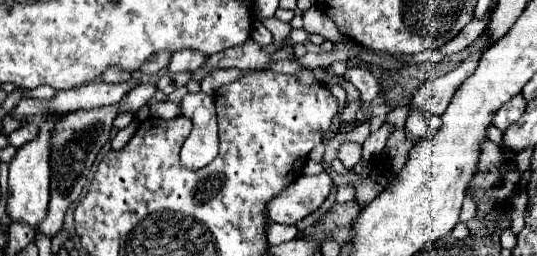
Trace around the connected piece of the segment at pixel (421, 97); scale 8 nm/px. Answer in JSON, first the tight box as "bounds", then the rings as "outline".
{"bounds":[412,53,482,115],"outline":[[[482,53],[478,55],[470,55],[466,57],[454,71],[434,79],[432,83],[424,85],[412,99],[412,105],[426,111],[426,113],[434,113],[434,115],[442,115],[448,107],[448,103],[452,101],[454,93],[458,91],[458,87],[476,71],[478,63],[480,63]]]}

